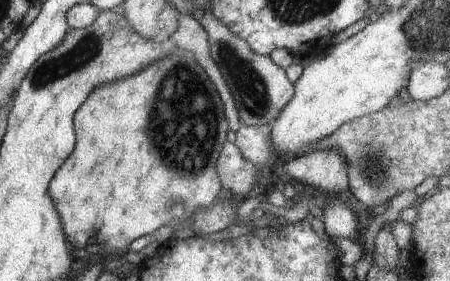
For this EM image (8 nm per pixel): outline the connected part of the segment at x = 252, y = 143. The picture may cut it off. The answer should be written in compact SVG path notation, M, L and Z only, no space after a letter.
M271 122L261 126L244 125L237 130L235 144L241 156L255 166L278 166L275 154L271 152L271 144L269 144L271 126Z

